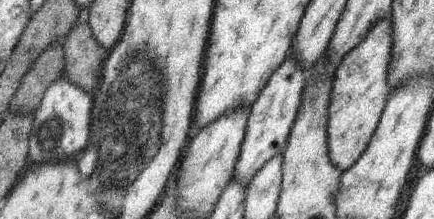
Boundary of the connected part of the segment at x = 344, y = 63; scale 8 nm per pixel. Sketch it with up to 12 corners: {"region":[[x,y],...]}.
{"region":[[381,19],[333,74],[330,161],[366,151],[392,92],[393,24]]}

